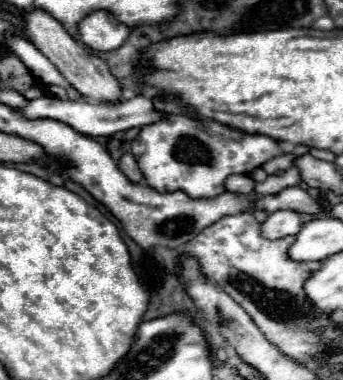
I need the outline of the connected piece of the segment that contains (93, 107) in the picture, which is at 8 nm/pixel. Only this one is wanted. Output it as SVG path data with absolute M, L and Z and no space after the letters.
M136 95L134 99L122 99L118 103L92 103L92 101L64 101L64 99L52 99L52 97L38 97L28 103L26 109L22 109L22 115L28 119L56 119L66 125L70 125L74 131L88 135L88 137L100 137L100 135L114 135L118 131L126 131L130 127L144 127L162 117L162 113L154 111L152 99L144 95Z

